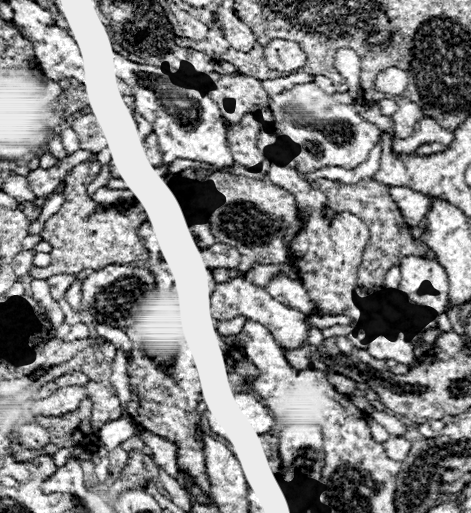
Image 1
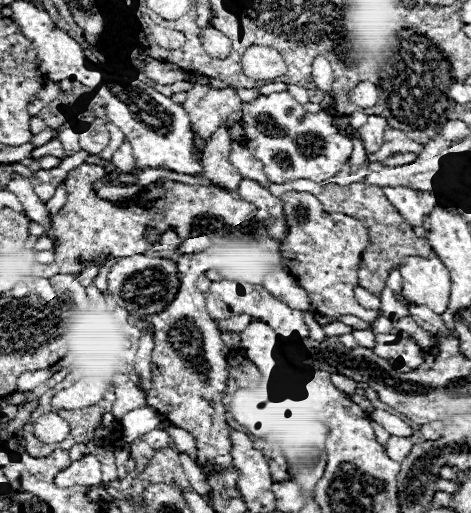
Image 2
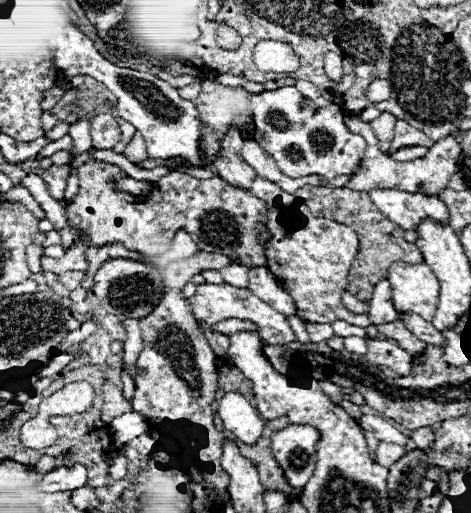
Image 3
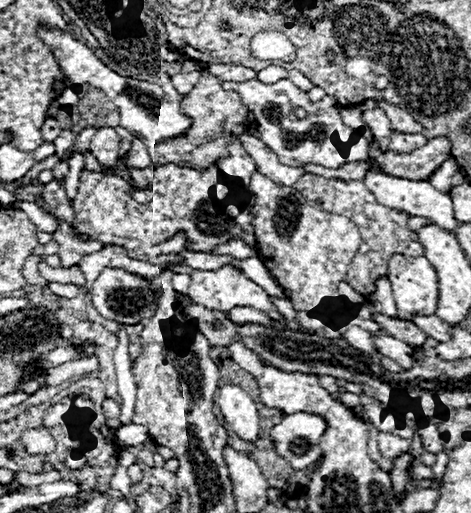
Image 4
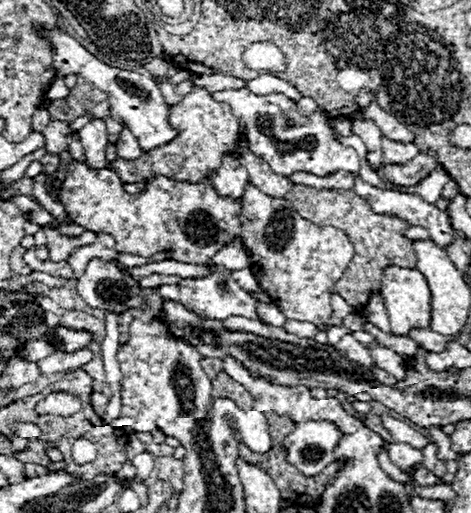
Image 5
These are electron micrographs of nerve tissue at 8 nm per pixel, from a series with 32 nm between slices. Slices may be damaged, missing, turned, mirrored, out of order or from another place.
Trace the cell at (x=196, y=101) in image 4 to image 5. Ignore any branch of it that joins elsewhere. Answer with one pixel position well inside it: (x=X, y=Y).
(x=207, y=131)

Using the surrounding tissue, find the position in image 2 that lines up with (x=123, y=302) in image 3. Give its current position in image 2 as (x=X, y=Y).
(x=135, y=297)

